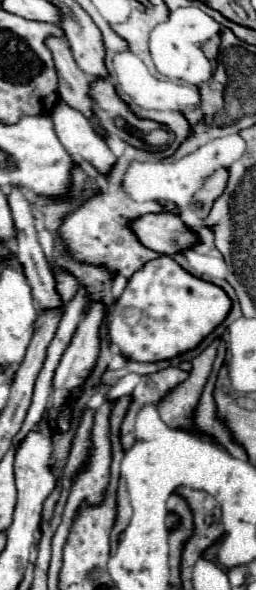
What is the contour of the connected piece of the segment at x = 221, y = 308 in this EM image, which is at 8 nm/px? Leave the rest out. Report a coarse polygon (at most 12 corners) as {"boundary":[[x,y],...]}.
{"boundary":[[162,255],[128,279],[108,337],[172,359],[226,319],[220,287]]}

